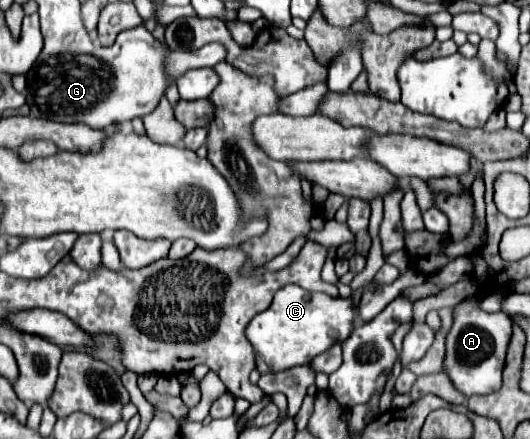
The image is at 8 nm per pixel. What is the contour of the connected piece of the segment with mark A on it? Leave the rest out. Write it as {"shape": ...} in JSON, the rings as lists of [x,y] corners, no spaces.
{"shape":[[[467,297],[453,307],[453,325],[447,335],[445,373],[453,385],[465,395],[489,395],[501,387],[501,371],[507,345],[511,339],[513,321],[503,311],[487,313],[479,307],[479,297]]]}

